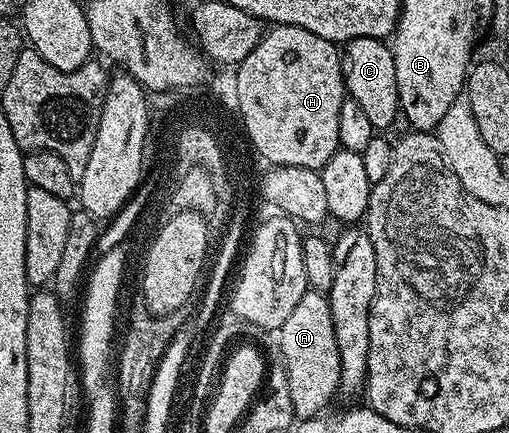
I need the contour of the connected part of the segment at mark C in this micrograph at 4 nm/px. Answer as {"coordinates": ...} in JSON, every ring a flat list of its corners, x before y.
{"coordinates":[[358,37,346,42,341,49,343,62,343,88,346,96,365,111,369,123,376,131,387,131,400,116,399,96,397,95,397,67,393,67,391,46,386,40,377,37]]}

